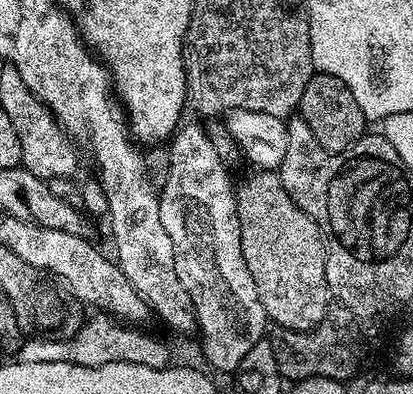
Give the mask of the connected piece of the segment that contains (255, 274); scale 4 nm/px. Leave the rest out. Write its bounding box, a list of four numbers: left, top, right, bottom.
[235,169,328,330]

